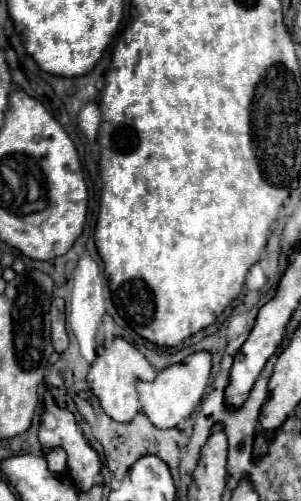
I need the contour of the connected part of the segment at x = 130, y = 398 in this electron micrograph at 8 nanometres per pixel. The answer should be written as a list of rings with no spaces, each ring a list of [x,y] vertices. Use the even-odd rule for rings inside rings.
[[[114,338],[104,352],[96,358],[96,362],[90,366],[88,372],[88,386],[98,396],[102,410],[116,422],[132,422],[132,418],[140,412],[140,402],[136,394],[136,382],[152,382],[156,378],[156,370],[150,366],[150,362],[124,338]]]

